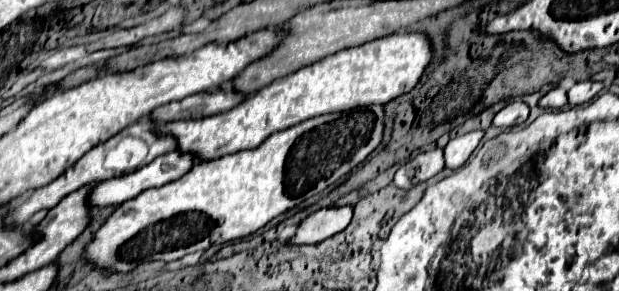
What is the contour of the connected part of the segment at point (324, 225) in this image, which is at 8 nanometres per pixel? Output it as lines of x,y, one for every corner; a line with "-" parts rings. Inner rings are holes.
326,207
300,221
296,233
288,239
292,245
320,243
336,233
340,233
352,219
352,207

